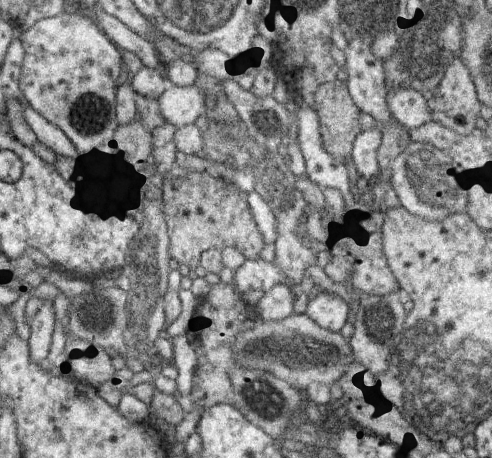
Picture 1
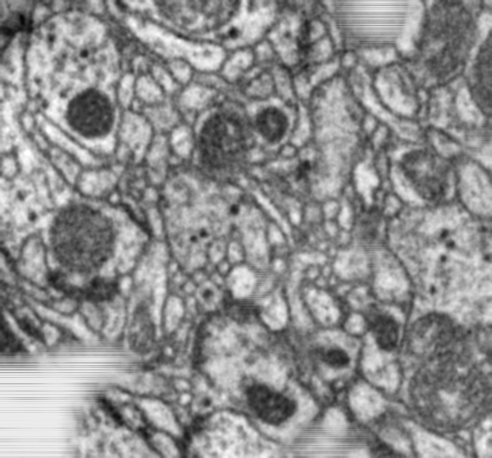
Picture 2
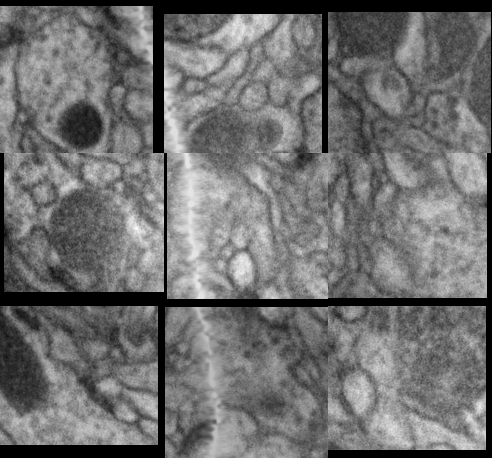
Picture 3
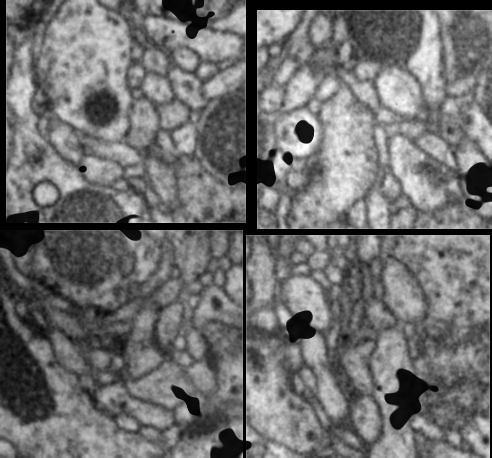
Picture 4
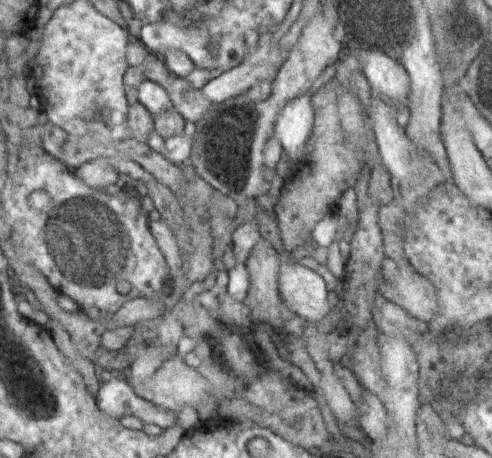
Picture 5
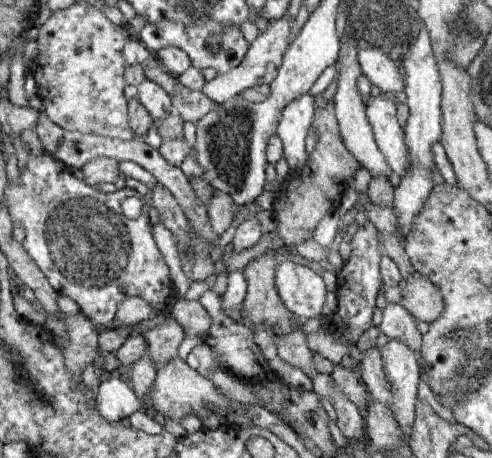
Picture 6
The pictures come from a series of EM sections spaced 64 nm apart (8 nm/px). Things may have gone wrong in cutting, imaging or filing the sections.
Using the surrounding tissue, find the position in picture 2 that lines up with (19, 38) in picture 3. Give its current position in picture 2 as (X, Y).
(30, 27)

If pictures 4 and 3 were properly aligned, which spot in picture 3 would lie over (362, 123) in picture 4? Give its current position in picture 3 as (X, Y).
(348, 119)

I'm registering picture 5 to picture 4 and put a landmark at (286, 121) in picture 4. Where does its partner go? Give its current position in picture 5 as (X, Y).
(275, 111)

